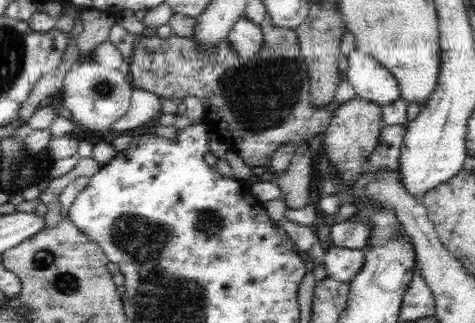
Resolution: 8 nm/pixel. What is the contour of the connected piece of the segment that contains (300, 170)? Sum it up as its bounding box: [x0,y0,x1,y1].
[268,144,312,208]

